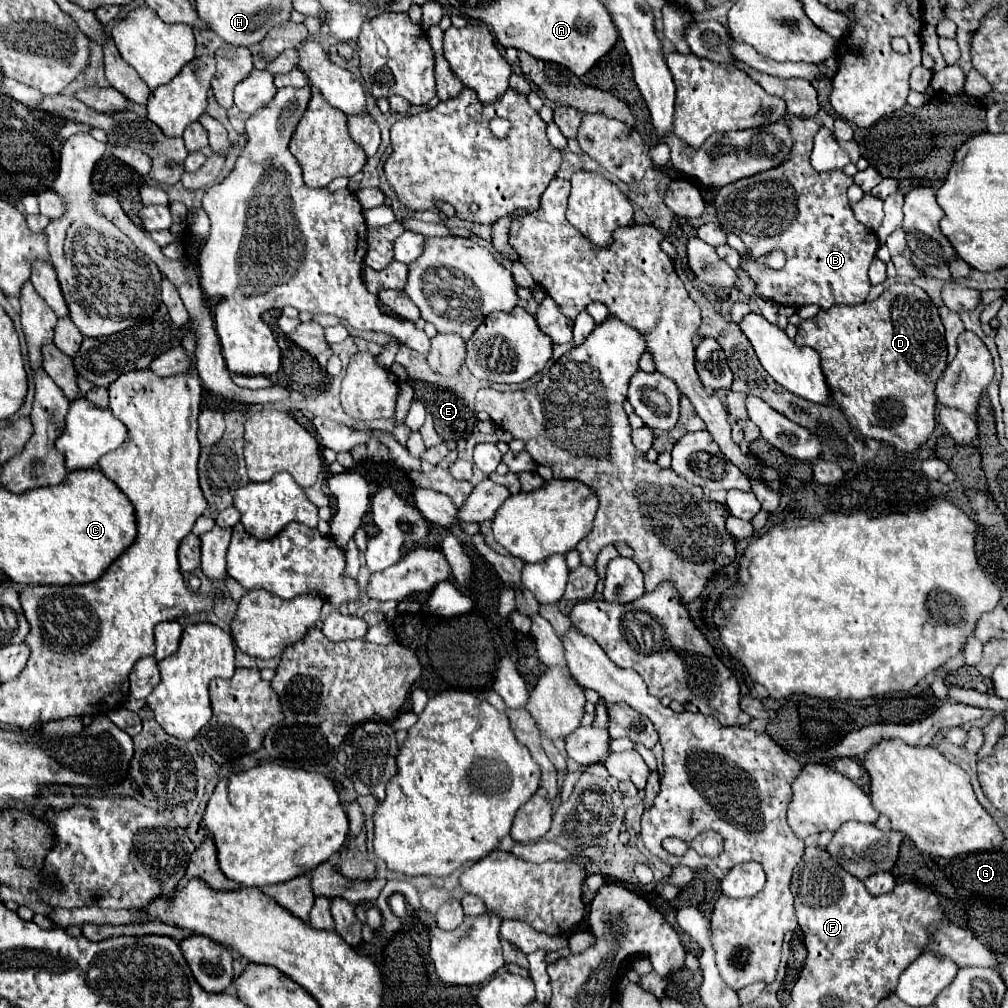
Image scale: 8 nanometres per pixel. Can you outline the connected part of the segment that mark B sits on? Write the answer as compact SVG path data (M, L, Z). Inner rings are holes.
M792 117L790 131L794 137L794 149L792 149L788 161L784 161L776 169L770 169L760 175L740 179L736 183L722 187L714 201L722 229L736 233L744 241L746 251L754 259L762 257L770 249L782 249L786 253L786 265L778 271L774 271L766 265L742 265L742 269L756 283L756 295L764 297L768 301L774 301L776 305L790 305L790 307L818 305L820 309L828 309L838 303L856 305L856 303L866 301L868 291L870 291L868 267L870 267L880 243L878 243L876 233L872 229L868 229L866 225L862 225L854 217L852 207L848 205L846 189L852 185L852 179L842 171L816 173L812 169L810 153L812 153L814 135L816 135L818 127L820 125L816 123L816 119Z

